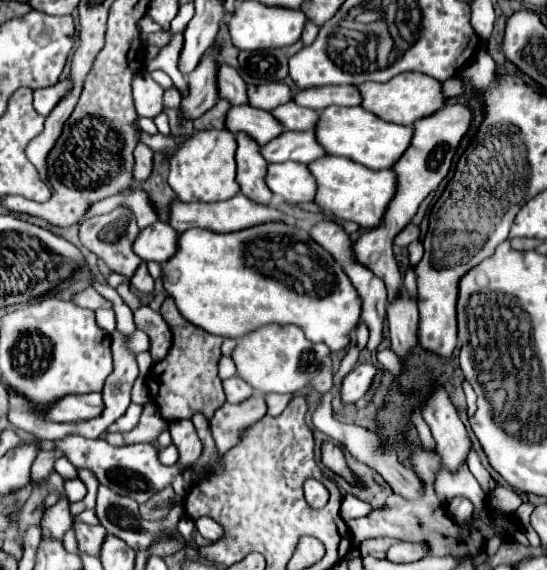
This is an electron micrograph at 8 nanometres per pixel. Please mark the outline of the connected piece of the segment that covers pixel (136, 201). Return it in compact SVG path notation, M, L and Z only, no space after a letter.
M136 187L136 189L128 191L128 193L120 193L120 195L106 197L106 199L102 199L102 201L96 201L96 203L88 209L88 213L86 213L84 219L94 217L94 215L100 215L100 213L108 213L108 211L112 211L112 209L116 209L116 207L126 207L126 209L130 209L130 211L136 215L140 229L146 227L146 225L150 225L150 223L156 223L156 221L160 219L160 217L158 217L158 211L156 211L156 205L152 203L150 195L148 195L144 189L140 189L140 187Z

